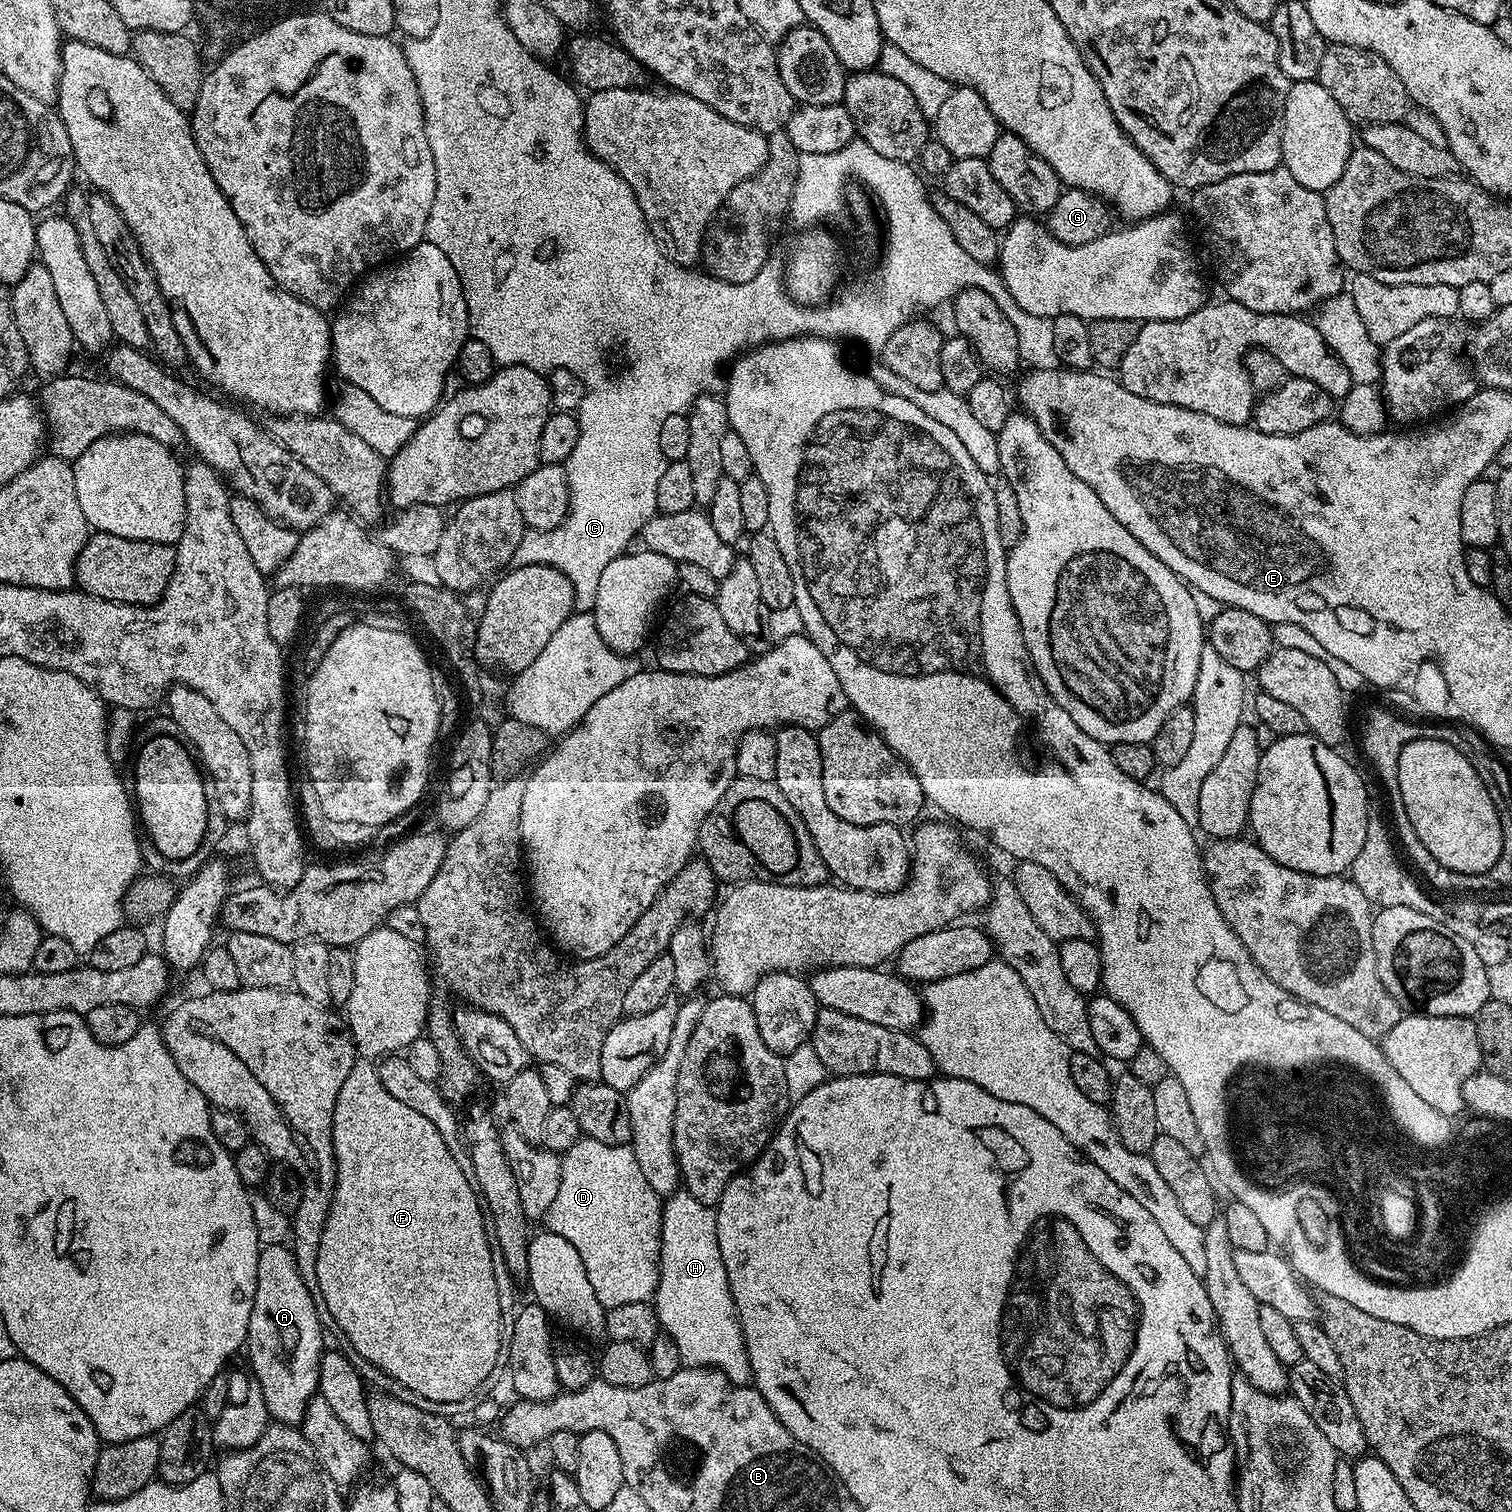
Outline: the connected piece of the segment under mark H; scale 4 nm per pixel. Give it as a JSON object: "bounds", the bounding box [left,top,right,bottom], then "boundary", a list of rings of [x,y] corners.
{"bounds":[654,1190,752,1386],"boundary":[[[677,1190],[662,1204],[662,1242],[660,1243],[660,1277],[654,1297],[656,1316],[663,1332],[678,1346],[681,1365],[689,1368],[715,1368],[724,1373],[729,1382],[744,1386],[752,1379],[750,1362],[736,1313],[736,1303],[726,1278],[726,1266],[722,1262],[722,1250],[718,1250],[718,1226],[715,1211],[709,1205],[698,1202],[694,1194]]]}

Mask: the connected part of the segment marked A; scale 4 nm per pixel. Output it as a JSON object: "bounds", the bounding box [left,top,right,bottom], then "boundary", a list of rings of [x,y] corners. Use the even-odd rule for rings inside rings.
{"bounds":[246,1244,326,1426],"boundary":[[[269,1244],[261,1247],[260,1257],[258,1258],[258,1286],[254,1290],[254,1306],[250,1310],[250,1326],[248,1327],[248,1338],[246,1341],[246,1353],[248,1352],[248,1360],[252,1363],[251,1375],[262,1386],[262,1398],[268,1407],[268,1415],[275,1423],[290,1424],[293,1426],[299,1425],[300,1421],[304,1419],[304,1411],[308,1405],[308,1401],[318,1392],[318,1370],[317,1366],[320,1364],[320,1357],[325,1351],[324,1345],[326,1333],[320,1327],[320,1319],[318,1318],[318,1310],[314,1306],[314,1296],[310,1294],[310,1290],[306,1290],[306,1282],[302,1282],[302,1278],[298,1274],[298,1262],[296,1256],[293,1254],[291,1247],[284,1244]]]}

